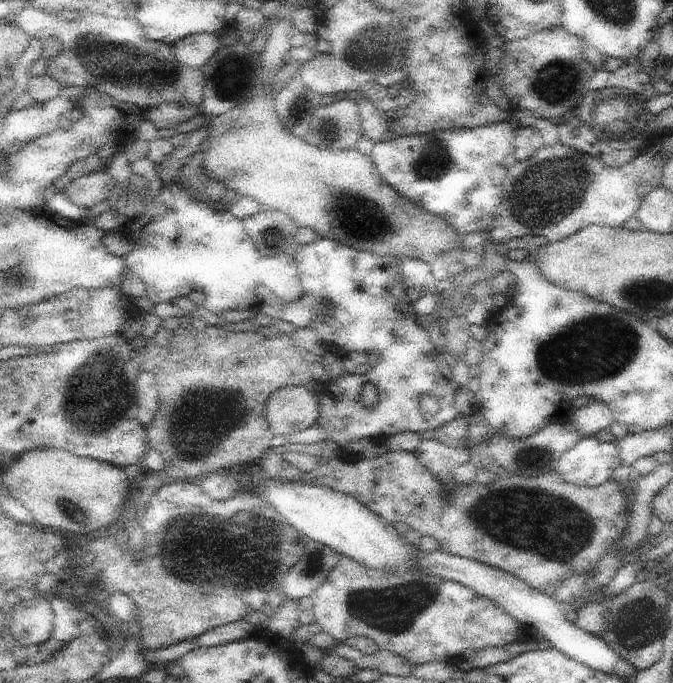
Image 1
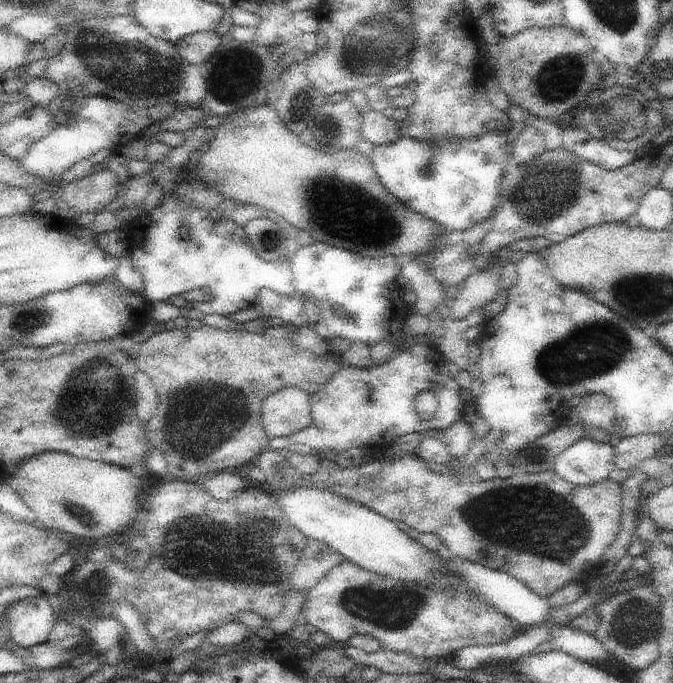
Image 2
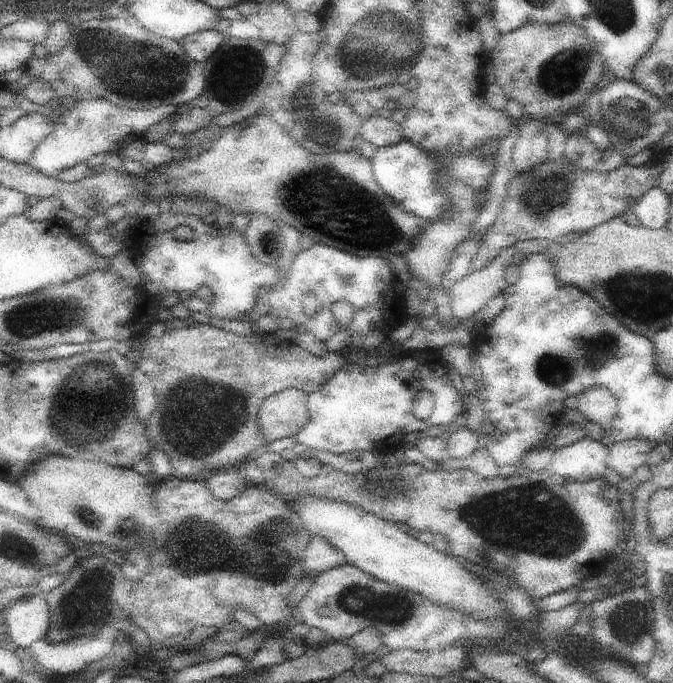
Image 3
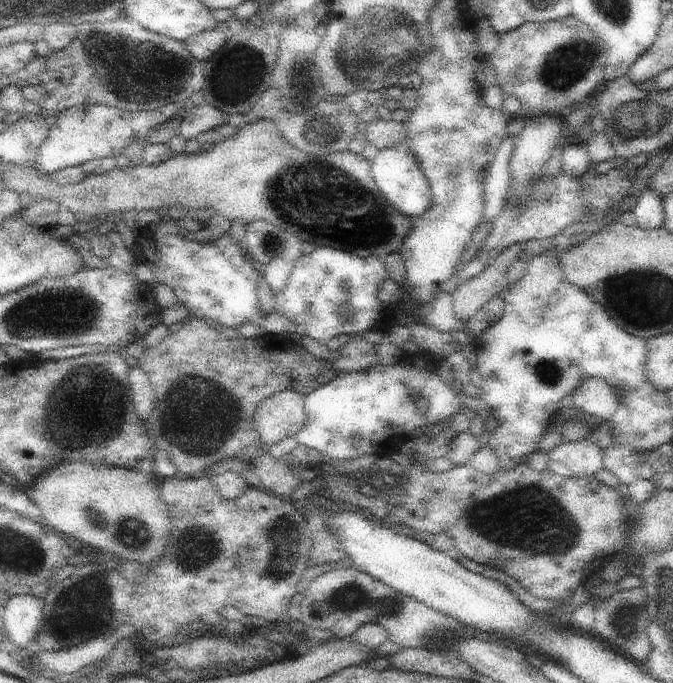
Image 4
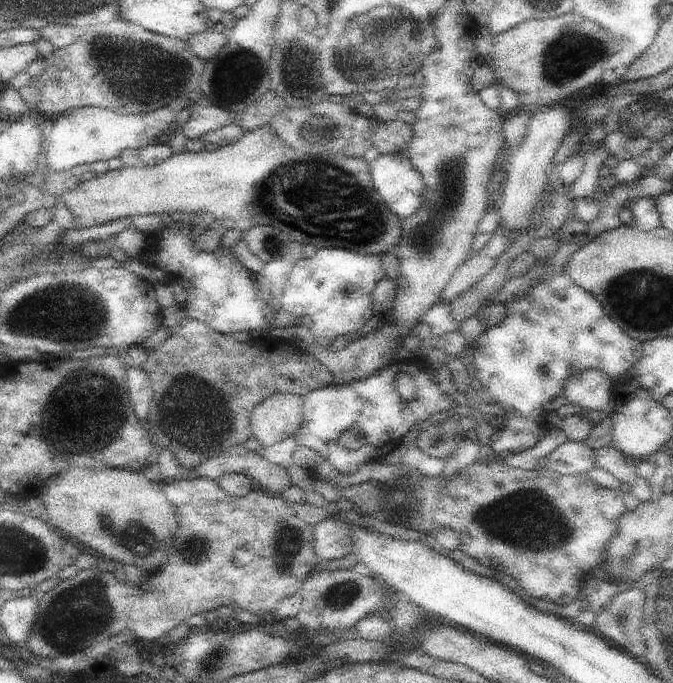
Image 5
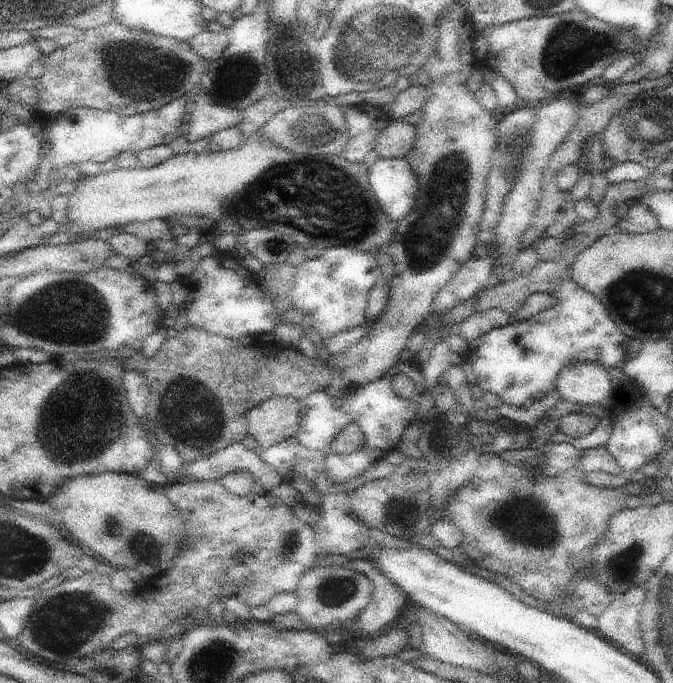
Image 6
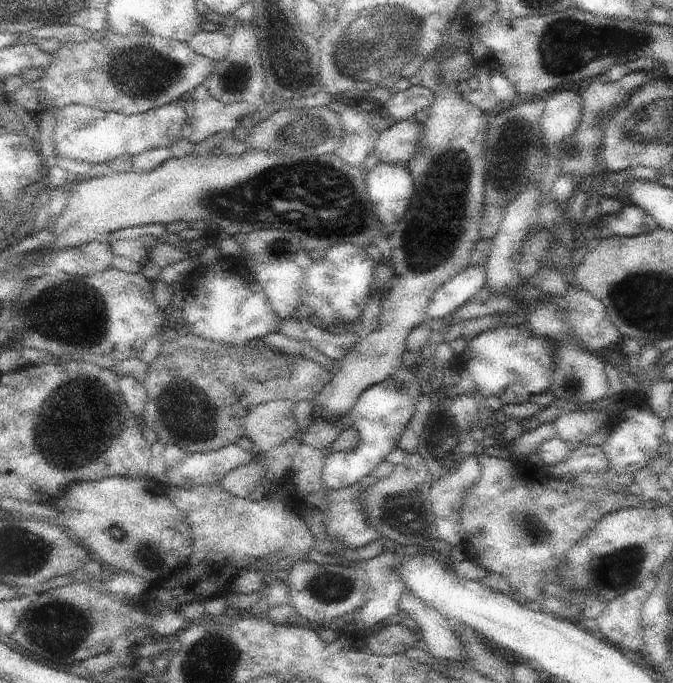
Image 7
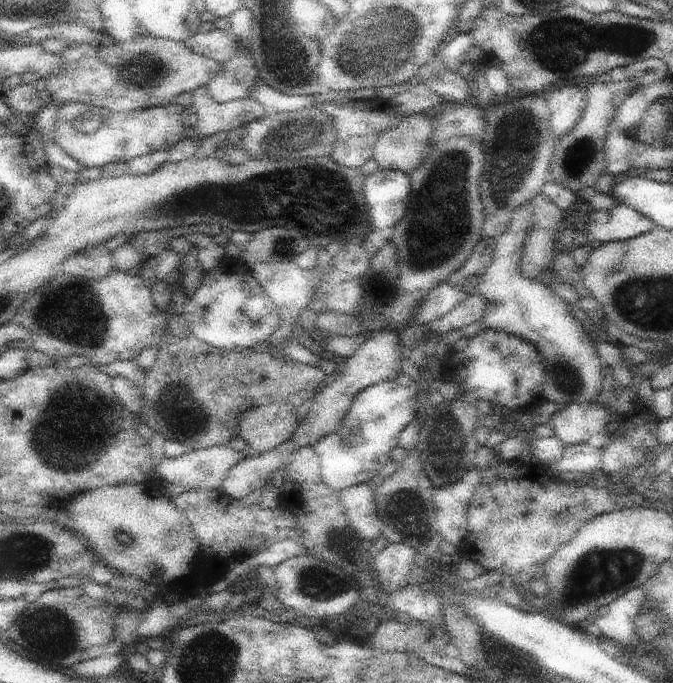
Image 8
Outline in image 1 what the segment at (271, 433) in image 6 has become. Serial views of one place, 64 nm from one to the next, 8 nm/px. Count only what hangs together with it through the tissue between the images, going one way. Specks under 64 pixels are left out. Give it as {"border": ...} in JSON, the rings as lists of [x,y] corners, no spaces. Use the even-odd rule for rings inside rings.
{"border":[[[286,385],[266,403],[266,420],[276,435],[299,433],[320,420],[322,396],[313,395],[302,385]]]}

